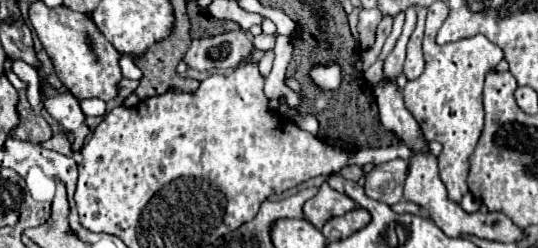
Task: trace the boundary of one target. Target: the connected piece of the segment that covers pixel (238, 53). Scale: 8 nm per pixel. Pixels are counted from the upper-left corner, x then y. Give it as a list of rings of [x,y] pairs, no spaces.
[[[230,31],[224,35],[194,39],[184,55],[184,63],[190,69],[208,71],[208,69],[236,69],[242,59],[252,55],[252,41],[244,31]]]

